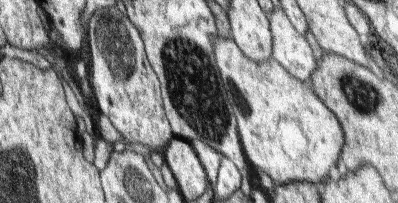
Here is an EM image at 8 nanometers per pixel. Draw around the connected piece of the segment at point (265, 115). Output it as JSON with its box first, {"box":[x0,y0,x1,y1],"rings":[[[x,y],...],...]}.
{"box":[212,35,343,185],"rings":[[[219,35],[212,39],[212,49],[214,50],[214,59],[216,60],[216,65],[218,67],[218,75],[220,76],[220,81],[223,83],[226,96],[228,101],[235,111],[235,117],[237,117],[237,133],[239,133],[239,139],[241,139],[241,148],[245,158],[248,160],[248,163],[251,167],[259,168],[263,173],[267,173],[271,179],[277,184],[285,184],[285,182],[293,182],[293,180],[305,180],[307,182],[314,183],[318,185],[319,182],[325,182],[329,178],[329,173],[331,167],[336,167],[337,159],[341,154],[341,149],[343,146],[343,129],[339,125],[339,119],[337,115],[321,102],[317,95],[313,94],[312,88],[309,84],[296,79],[293,75],[280,65],[275,59],[266,59],[262,63],[256,63],[252,61],[249,57],[244,55],[244,52],[235,44],[235,41],[232,38],[223,39]]]}

